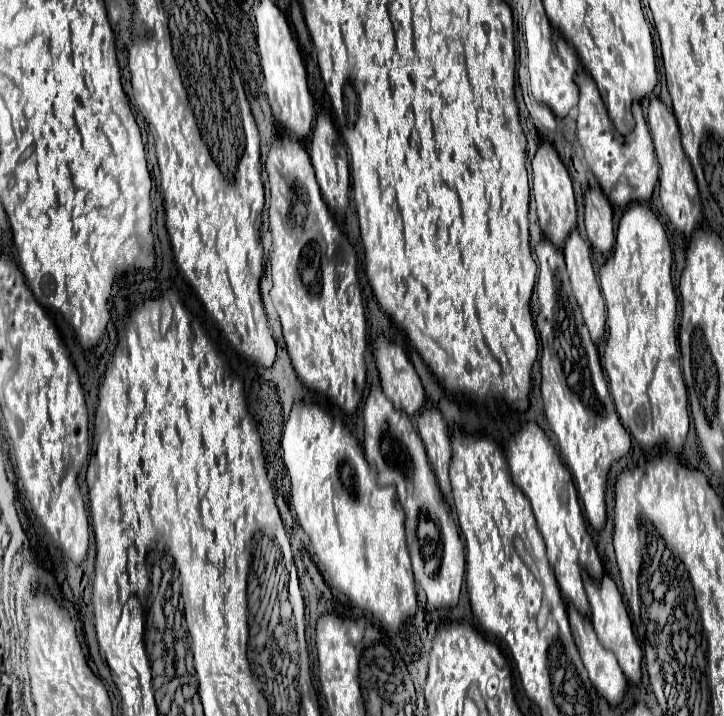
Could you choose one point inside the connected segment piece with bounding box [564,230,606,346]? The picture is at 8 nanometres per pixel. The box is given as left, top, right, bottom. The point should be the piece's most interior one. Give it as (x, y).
(577, 252)

